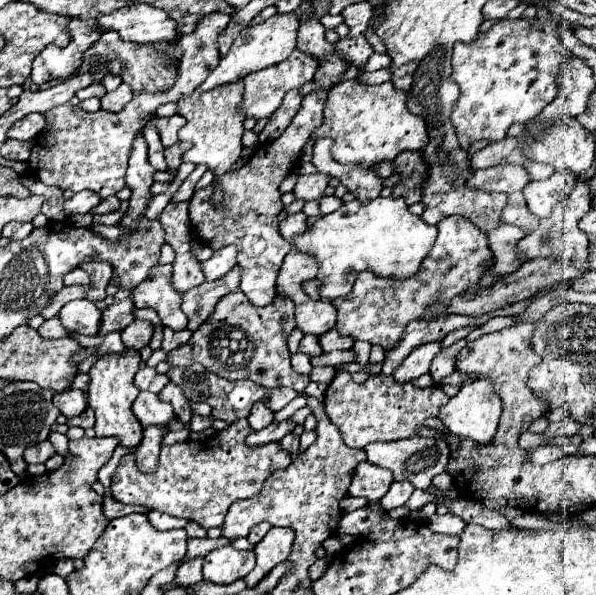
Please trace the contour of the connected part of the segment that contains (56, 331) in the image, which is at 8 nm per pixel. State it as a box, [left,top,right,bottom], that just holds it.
[39,317,71,339]

